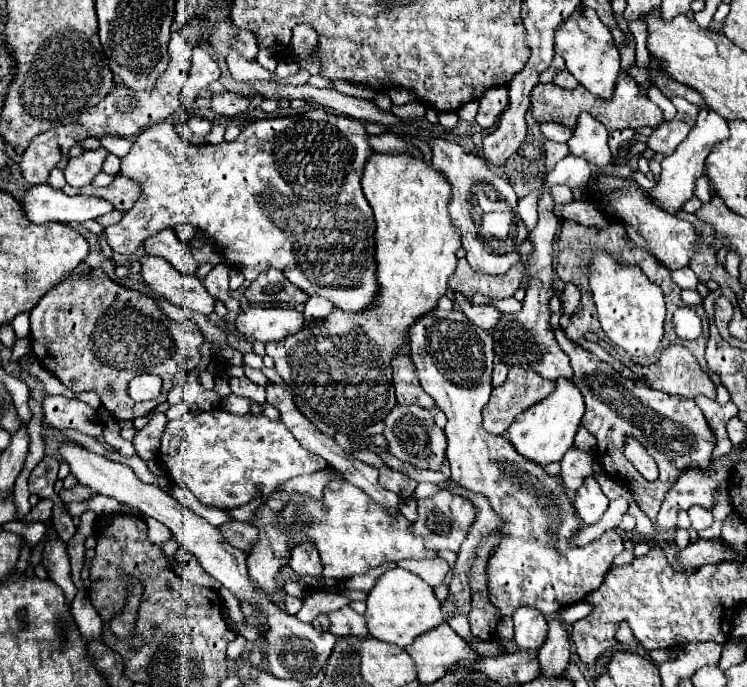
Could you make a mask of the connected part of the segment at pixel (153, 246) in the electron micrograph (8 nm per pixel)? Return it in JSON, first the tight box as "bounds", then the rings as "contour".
{"bounds":[145,228,197,276],"contour":[[[165,228],[145,240],[145,252],[153,256],[163,256],[167,262],[171,262],[179,272],[187,276],[197,274],[197,262],[193,260],[191,252],[183,242],[179,242],[173,228]]]}

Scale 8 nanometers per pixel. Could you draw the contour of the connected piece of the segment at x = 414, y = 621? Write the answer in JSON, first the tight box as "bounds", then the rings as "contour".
{"bounds":[365,568,449,648],"contour":[[[391,568],[379,576],[367,596],[365,622],[369,634],[377,640],[391,642],[401,648],[411,644],[419,634],[447,622],[447,618],[449,616],[443,610],[443,602],[435,596],[435,590],[423,578],[403,568]]]}

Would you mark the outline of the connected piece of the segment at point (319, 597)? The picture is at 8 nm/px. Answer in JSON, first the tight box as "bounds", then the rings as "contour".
{"bounds":[295,590,349,622],"contour":[[[315,590],[315,592],[307,594],[307,598],[303,600],[303,608],[295,616],[301,622],[313,622],[317,616],[335,612],[335,610],[343,608],[345,604],[349,604],[349,600],[343,594],[327,592],[327,590]]]}

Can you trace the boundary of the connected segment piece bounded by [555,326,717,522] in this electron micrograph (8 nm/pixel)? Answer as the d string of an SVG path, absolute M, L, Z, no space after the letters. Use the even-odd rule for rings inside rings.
M561 326L555 330L555 338L563 352L571 358L571 366L575 370L573 382L583 394L587 406L581 424L597 438L597 458L603 470L609 476L625 480L637 506L651 518L651 522L655 522L657 512L675 480L689 468L707 470L717 440L715 434L707 426L703 412L699 406L695 406L693 400L657 392L651 390L645 382L635 382L621 376L617 370L613 370L613 366L599 360L583 346L571 342ZM627 434L637 438L659 464L659 478L655 482L647 482L627 458L621 458L621 442Z

